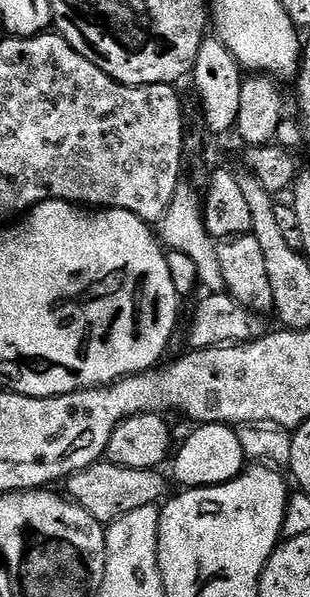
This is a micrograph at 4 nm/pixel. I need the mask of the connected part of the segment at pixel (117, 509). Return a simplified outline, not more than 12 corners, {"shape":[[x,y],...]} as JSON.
{"shape":[[99,460],[65,479],[70,501],[109,524],[158,506],[161,469]]}

